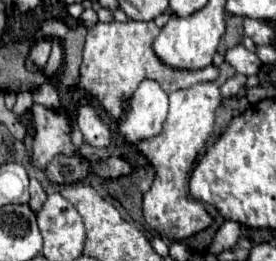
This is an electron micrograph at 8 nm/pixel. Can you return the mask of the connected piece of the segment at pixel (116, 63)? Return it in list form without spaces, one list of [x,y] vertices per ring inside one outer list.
[[[97,22],[87,32],[87,42],[83,50],[83,64],[81,64],[81,80],[79,86],[85,88],[91,96],[95,96],[101,106],[107,110],[107,114],[113,120],[119,120],[123,114],[123,108],[131,100],[131,94],[137,90],[137,86],[149,78],[161,84],[161,88],[169,94],[173,90],[189,88],[197,82],[213,82],[219,76],[217,66],[207,66],[203,70],[175,70],[159,62],[159,58],[153,54],[153,40],[157,38],[159,28],[155,22]]]

